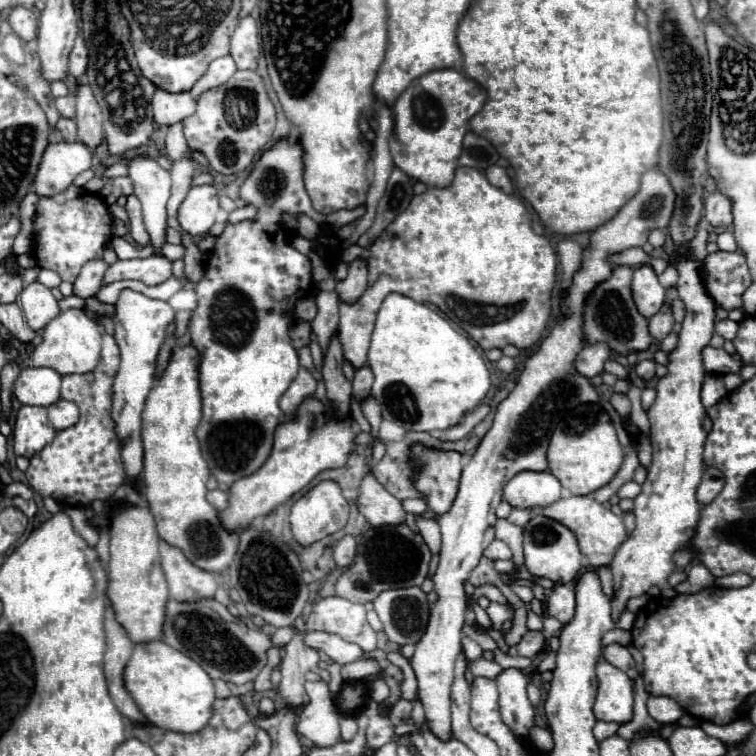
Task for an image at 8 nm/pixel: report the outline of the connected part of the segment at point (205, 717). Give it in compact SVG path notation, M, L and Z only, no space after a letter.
M165 641L137 643L123 671L123 681L145 719L161 729L195 733L201 731L211 717L211 703L215 701L211 677L191 657L165 645Z

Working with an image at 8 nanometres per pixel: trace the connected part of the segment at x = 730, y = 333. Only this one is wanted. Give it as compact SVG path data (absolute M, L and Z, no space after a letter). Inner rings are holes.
M731 319L717 321L717 325L715 325L715 333L719 333L719 335L721 335L723 339L727 339L727 341L733 341L733 339L735 339L737 329L739 329L739 325L737 325L735 321L731 321Z

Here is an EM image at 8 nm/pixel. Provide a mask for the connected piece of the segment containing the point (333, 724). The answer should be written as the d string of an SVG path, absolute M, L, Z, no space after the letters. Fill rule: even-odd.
M307 681L305 689L309 693L309 705L299 715L297 733L305 735L317 747L329 747L339 741L339 721L337 707L329 695L325 681Z

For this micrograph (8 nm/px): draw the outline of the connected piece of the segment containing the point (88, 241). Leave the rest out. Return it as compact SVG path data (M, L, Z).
M83 193L71 201L57 201L53 197L41 197L35 217L35 261L41 269L59 273L63 281L73 283L81 267L97 257L103 257L103 249L111 237L111 215L107 205L95 193Z

